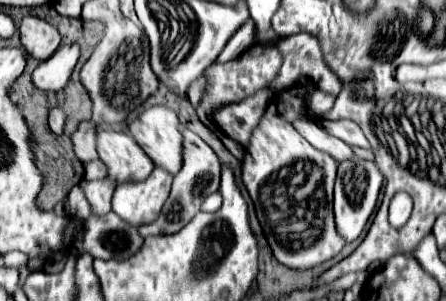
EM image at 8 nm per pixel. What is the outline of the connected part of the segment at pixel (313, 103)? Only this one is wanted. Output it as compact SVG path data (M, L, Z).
M315 90L307 102L308 110L314 115L323 115L332 109L335 98L322 91Z

